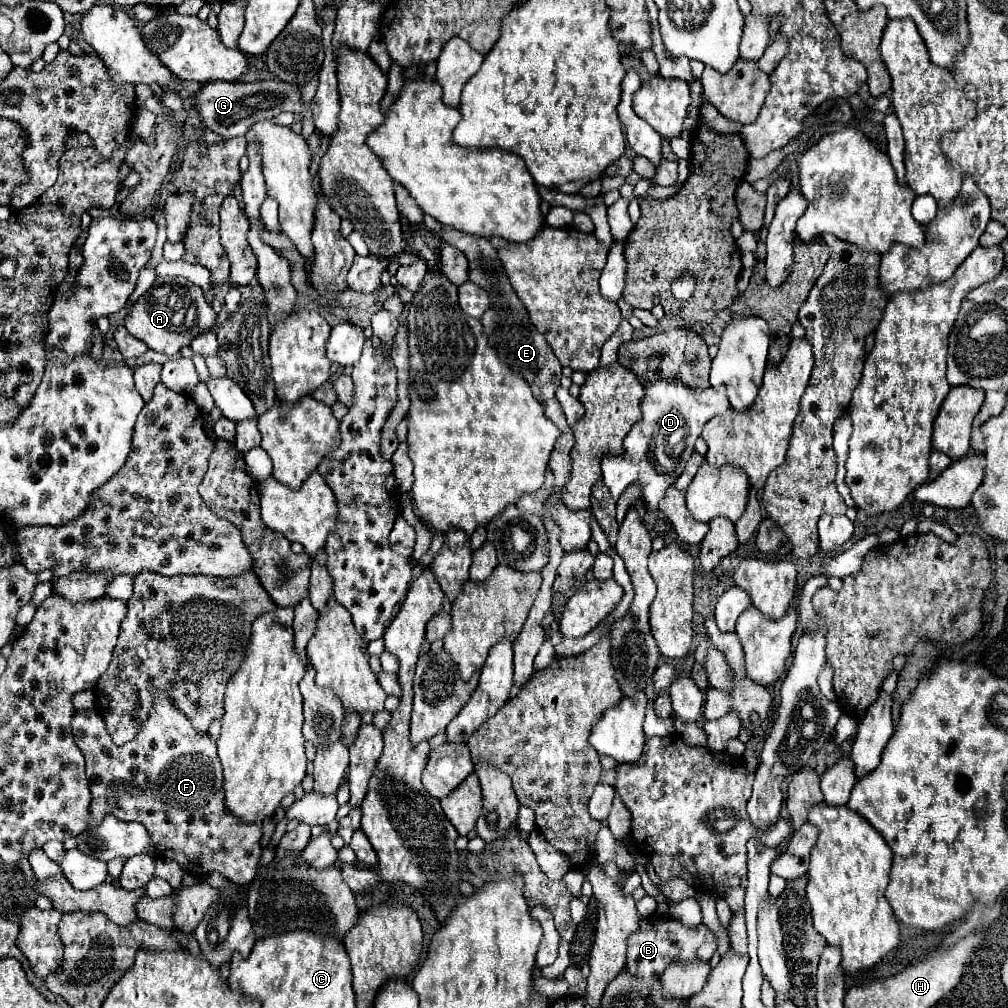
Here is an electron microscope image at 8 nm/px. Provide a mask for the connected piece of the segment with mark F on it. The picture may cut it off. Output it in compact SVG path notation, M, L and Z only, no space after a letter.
M157 692L153 712L137 738L125 746L113 744L96 710L75 712L71 726L75 744L85 756L93 794L91 828L99 826L107 814L125 822L135 820L149 830L159 856L175 860L183 870L199 876L217 870L235 884L253 880L261 858L261 824L239 824L225 812L215 742L209 734L197 732L163 692Z

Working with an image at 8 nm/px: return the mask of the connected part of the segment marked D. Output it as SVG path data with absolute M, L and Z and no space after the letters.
M659 380L645 388L645 398L641 404L643 420L633 426L633 430L625 436L623 456L605 456L601 460L603 482L609 488L613 500L625 492L627 486L639 484L643 502L647 512L655 512L659 502L665 498L669 486L681 476L687 460L695 452L695 440L701 436L703 426L719 414L731 410L731 404L725 392L717 392L707 388L705 392L693 392L693 388L685 388L679 380Z

